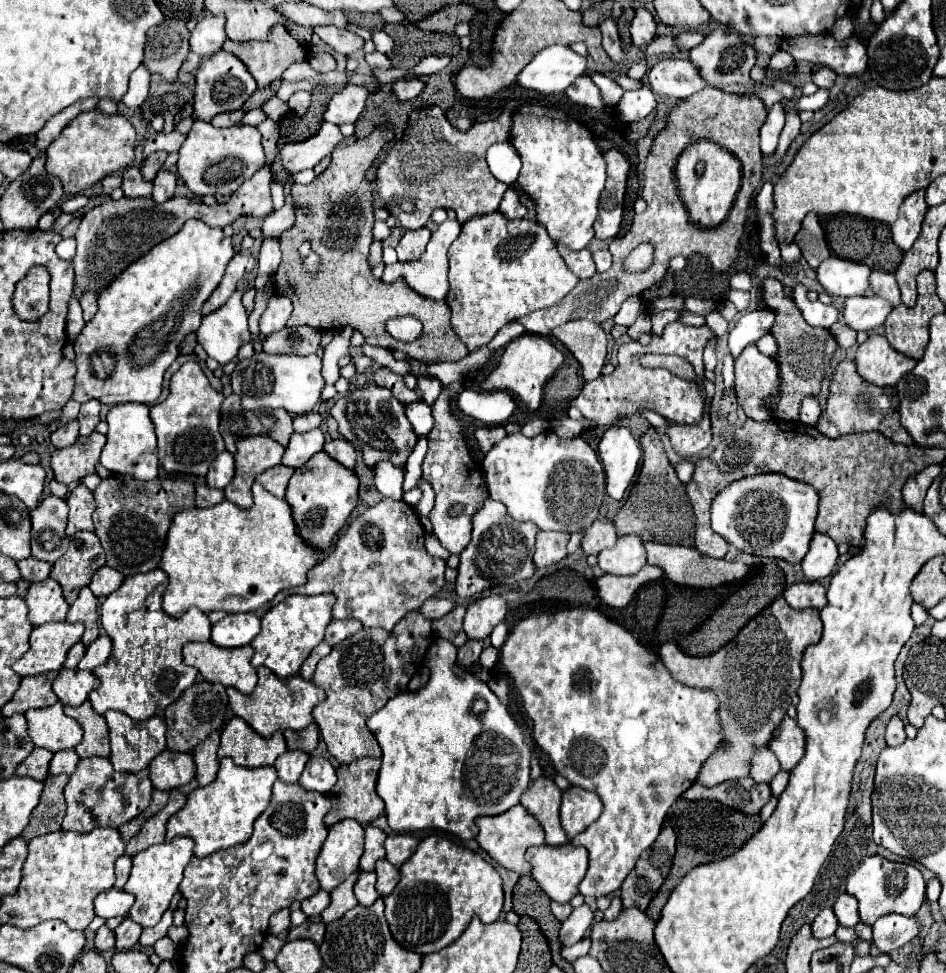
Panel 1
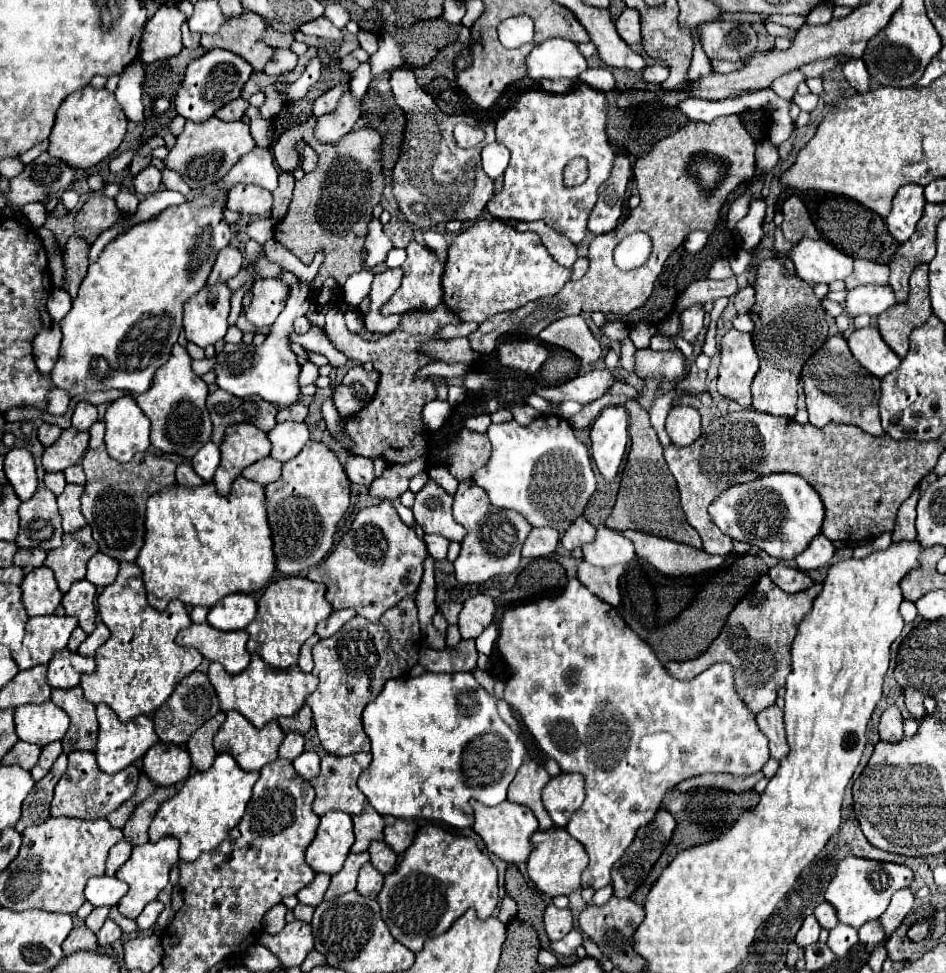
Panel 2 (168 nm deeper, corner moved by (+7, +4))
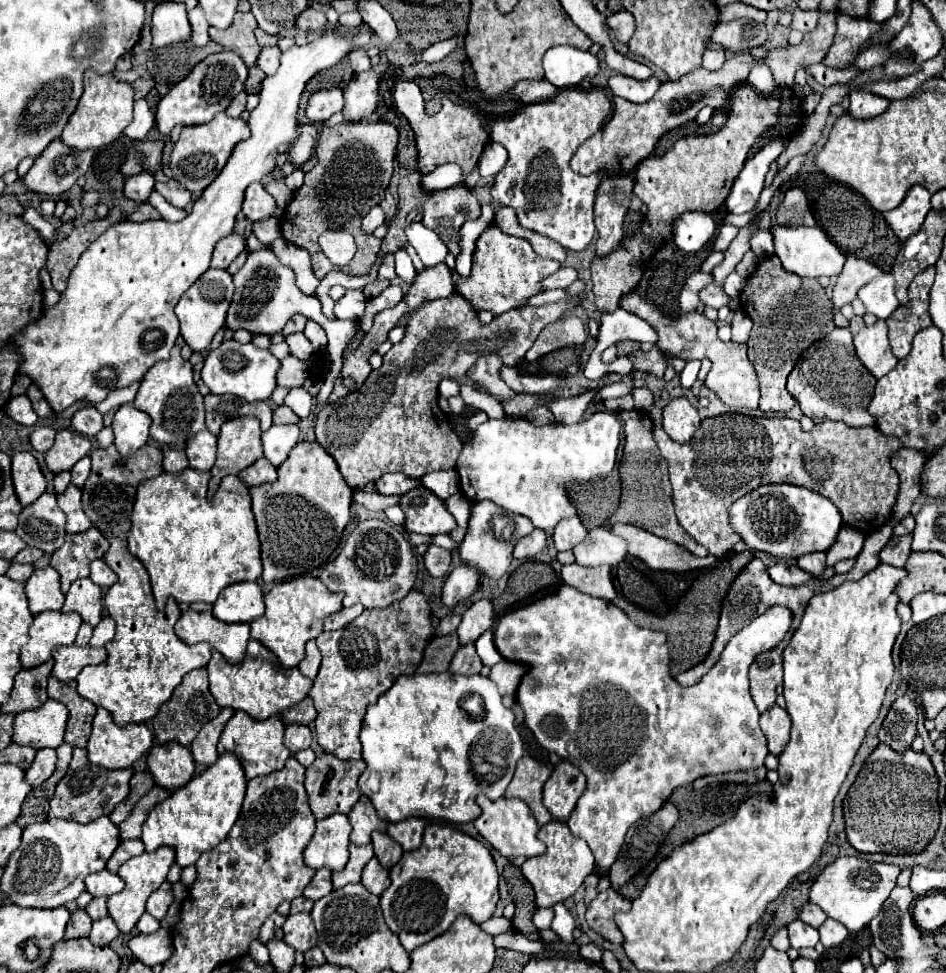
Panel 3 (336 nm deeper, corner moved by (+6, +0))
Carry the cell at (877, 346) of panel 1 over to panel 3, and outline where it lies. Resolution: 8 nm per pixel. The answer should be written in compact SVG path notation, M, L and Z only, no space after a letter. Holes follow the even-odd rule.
M877 320L873 326L865 326L855 336L855 348L857 348L859 360L875 378L885 376L897 364L897 358L893 356L887 340L885 320Z

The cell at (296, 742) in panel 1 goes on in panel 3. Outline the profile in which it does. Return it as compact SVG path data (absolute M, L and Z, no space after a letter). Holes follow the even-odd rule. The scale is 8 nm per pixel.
M307 696L303 698L301 702L293 704L291 708L287 708L281 718L285 724L311 724L315 720L315 706L313 706L313 700Z

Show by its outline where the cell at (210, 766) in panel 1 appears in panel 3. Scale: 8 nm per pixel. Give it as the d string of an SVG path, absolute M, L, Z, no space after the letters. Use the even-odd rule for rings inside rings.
M221 708L219 716L215 720L209 720L205 724L205 728L201 728L201 732L197 734L197 738L191 744L191 754L195 758L195 762L203 764L203 766L211 766L215 764L215 760L219 758L217 754L217 742L219 736L227 724L227 720L235 714L235 710L231 708Z

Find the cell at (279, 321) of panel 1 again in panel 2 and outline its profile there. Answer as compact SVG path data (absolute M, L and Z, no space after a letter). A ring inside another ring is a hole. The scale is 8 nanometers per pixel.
M264 278L254 282L252 292L254 292L254 298L246 310L246 318L256 328L272 326L278 314L284 310L284 304L288 298L288 286L274 278Z

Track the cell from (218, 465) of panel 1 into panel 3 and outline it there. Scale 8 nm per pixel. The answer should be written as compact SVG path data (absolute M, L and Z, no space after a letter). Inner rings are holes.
M201 430L187 440L185 454L189 466L195 470L209 470L215 464L215 452L217 452L217 436L213 436L209 430Z

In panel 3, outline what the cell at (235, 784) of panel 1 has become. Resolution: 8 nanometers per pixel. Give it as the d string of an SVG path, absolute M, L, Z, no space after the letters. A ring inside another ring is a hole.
M231 752L221 754L213 766L209 766L203 774L195 776L187 786L175 790L169 798L155 804L149 812L141 840L147 852L153 852L161 846L175 848L175 862L185 868L199 860L199 856L211 848L215 848L221 840L225 840L227 832L235 824L241 812L241 802L247 790L247 778L243 776L243 768Z

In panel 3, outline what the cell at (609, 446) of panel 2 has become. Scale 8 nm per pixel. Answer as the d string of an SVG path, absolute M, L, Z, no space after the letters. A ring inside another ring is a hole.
M597 412L593 418L579 422L579 424L547 424L547 426L533 426L525 418L499 418L487 420L473 436L463 444L463 450L457 460L457 472L461 478L461 490L471 500L491 500L497 506L523 514L531 518L535 528L545 532L553 530L563 518L575 516L575 508L567 496L567 484L571 480L591 480L599 476L606 476L614 469L617 461L617 450L621 440L621 420L615 412Z

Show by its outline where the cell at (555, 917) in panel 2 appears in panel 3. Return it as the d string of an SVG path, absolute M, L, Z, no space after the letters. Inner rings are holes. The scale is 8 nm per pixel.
M535 908L531 912L531 922L535 928L549 928L553 920L553 908Z

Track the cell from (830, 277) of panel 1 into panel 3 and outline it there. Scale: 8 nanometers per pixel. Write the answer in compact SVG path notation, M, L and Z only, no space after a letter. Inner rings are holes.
M773 226L771 228L773 236L773 246L775 254L783 262L783 268L803 276L803 278L819 278L819 276L829 276L835 278L839 276L843 264L845 264L845 254L827 238L821 226Z

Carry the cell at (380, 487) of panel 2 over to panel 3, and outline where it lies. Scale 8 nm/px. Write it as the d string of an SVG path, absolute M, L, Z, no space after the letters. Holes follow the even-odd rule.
M353 490L353 502L365 506L367 510L373 510L373 512L383 512L385 508L397 504L397 498L399 496L391 496L391 498L385 498L383 494L379 494L377 490Z

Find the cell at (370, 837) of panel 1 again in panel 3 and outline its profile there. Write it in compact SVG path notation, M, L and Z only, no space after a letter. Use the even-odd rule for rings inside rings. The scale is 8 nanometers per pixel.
M365 794L359 798L359 804L355 804L347 816L353 826L353 832L351 832L353 844L367 844L371 842L373 830L379 830L379 832L387 830L387 822L377 816L373 802Z

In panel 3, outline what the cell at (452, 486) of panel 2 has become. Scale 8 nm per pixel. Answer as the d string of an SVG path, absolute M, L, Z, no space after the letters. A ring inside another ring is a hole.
M457 492L453 494L445 506L457 520L457 528L451 532L451 536L461 542L463 536L465 536L465 528L467 528L467 522L469 522L469 514L471 514L471 500L467 500L467 496L463 496L463 492Z

